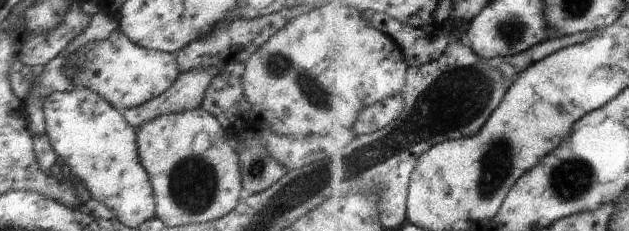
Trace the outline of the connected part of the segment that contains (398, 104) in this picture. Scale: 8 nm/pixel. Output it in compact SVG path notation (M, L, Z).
M402 94L379 102L361 114L354 129L359 136L377 133L380 129L384 129L398 120L406 109L406 105L407 102Z

